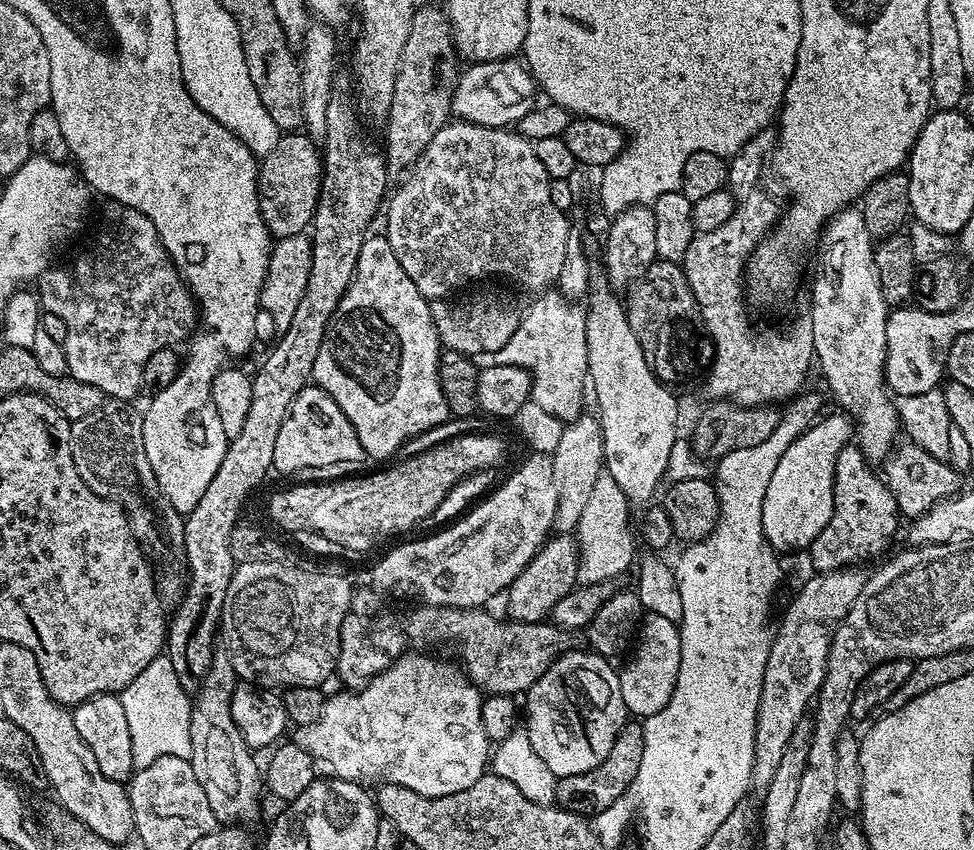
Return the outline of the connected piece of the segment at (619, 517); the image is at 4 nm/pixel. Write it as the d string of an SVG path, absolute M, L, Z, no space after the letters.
M602 474L598 478L598 482L594 482L594 494L590 494L590 499L586 501L586 507L582 509L582 518L578 518L574 529L574 539L580 548L580 561L576 575L580 584L601 584L607 580L615 581L616 576L622 575L628 567L628 571L633 567L632 536L634 540L634 534L633 531L631 534L628 530L628 511L630 511L628 499L626 494L622 494L618 482L614 482L612 476Z

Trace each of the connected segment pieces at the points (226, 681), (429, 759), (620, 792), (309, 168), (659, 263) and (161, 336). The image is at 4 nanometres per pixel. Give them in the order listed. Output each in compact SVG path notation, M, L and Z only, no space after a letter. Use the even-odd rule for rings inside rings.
M220 650L213 655L210 670L204 675L204 682L194 696L192 721L190 722L190 763L194 766L194 775L198 777L206 799L210 801L210 810L214 810L217 821L224 826L236 826L240 820L252 820L260 812L260 788L262 792L262 768L256 765L253 749L242 738L238 726L232 717L232 695L236 689L238 677L227 651Z
M428 656L425 660L408 660L408 668L400 664L396 672L387 669L379 672L359 690L340 690L337 696L329 695L321 717L312 725L295 729L294 743L302 746L302 750L306 750L321 765L329 764L331 775L343 780L369 782L377 779L414 790L414 794L422 796L458 794L458 790L474 786L490 764L490 741L482 726L482 716L476 716L476 704L472 704L472 712L464 712L464 716L428 708L428 704L424 704L424 696L416 696L416 688L424 688L424 684L428 684L428 672L432 672ZM396 696L404 696L404 704L400 704Z
M629 722L622 726L622 730L614 738L614 746L610 746L610 754L594 770L586 774L570 774L561 776L556 782L556 804L565 812L572 812L575 816L594 818L602 810L614 806L618 798L622 798L631 789L638 774L638 766L642 766L642 746L644 745L644 725L640 722Z
M303 131L285 132L278 138L274 150L259 161L256 185L260 195L260 213L268 228L269 237L276 240L290 238L292 235L305 235L309 231L316 213L316 203L320 197L320 183L324 177L324 161L317 141Z
M657 258L643 277L627 289L626 295L628 325L634 330L634 338L638 338L638 346L642 346L642 354L653 374L669 386L699 381L712 367L717 345L700 317L700 307L681 265Z
M124 204L112 206L92 245L69 268L47 268L40 275L38 287L43 311L57 315L66 324L63 348L68 363L67 375L78 382L98 386L105 397L114 400L135 401L135 396L142 392L142 366L146 366L150 354L154 354L154 350L179 345L179 340L187 341L198 324L194 297L176 269L176 263L162 246L154 222L150 222L146 214Z

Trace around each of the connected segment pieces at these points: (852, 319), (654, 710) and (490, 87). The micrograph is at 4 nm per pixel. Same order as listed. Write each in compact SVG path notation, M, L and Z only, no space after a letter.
M859 207L844 208L824 225L824 231L820 233L819 252L816 273L812 276L812 312L810 311L814 334L814 360L818 365L818 372L820 368L821 374L824 375L833 398L841 404L837 405L854 418L854 440L862 454L869 462L883 462L888 459L897 443L896 432L898 436L901 431L896 404L884 383L886 322L890 305L882 298L878 270L874 262L874 238L866 230Z
M647 613L641 619L638 639L628 658L628 665L619 669L622 702L633 717L647 718L658 714L658 710L662 710L670 698L678 678L680 629L677 621L662 618L662 614Z
M519 59L482 60L472 62L461 71L454 98L452 99L452 116L469 120L478 126L507 128L519 125L530 110L537 107L538 85L532 79L531 72Z

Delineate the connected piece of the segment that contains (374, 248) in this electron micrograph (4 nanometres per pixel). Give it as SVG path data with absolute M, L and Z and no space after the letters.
M369 235L362 242L352 284L326 326L326 338L322 338L312 371L314 384L334 398L354 426L368 458L380 460L376 462L387 461L397 455L395 452L407 440L449 419L447 400L439 385L441 353L440 336L432 325L432 305L428 297L421 294L414 282L410 282L410 274L402 270L402 262L398 262L398 254L394 254L394 246L390 246L387 235Z

